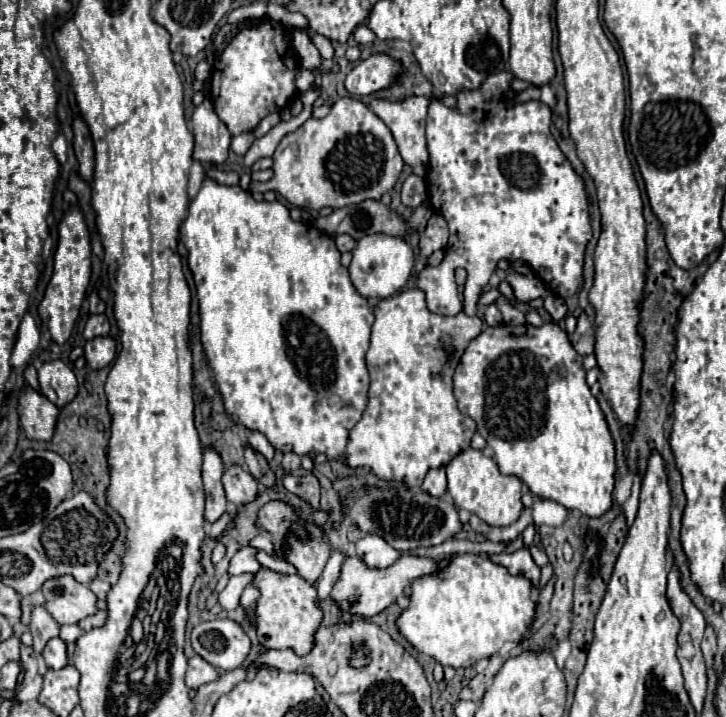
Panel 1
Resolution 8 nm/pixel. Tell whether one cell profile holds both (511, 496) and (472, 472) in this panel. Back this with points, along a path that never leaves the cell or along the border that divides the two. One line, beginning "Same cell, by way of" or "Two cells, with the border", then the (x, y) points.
Same cell, by way of (494, 502)

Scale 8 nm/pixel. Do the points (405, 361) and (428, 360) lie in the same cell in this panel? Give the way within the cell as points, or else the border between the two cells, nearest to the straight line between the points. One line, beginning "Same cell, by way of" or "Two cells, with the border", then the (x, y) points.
Same cell, by way of (416, 358)

